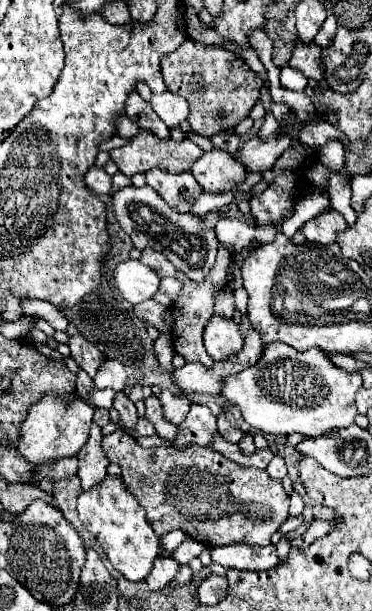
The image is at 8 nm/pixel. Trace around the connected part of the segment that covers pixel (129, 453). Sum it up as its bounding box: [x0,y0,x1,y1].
[102,430,290,548]

